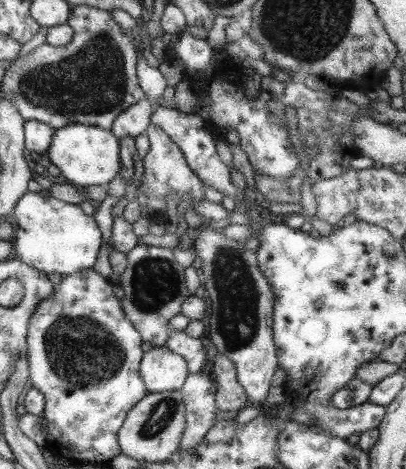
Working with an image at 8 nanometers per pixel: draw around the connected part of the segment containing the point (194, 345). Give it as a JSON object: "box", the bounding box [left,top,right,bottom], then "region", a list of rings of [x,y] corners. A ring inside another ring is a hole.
{"box":[165,330,204,373],"region":[[[171,330],[165,346],[172,352],[181,355],[187,363],[190,373],[196,373],[204,362],[204,347],[199,338],[186,335],[184,330]]]}

